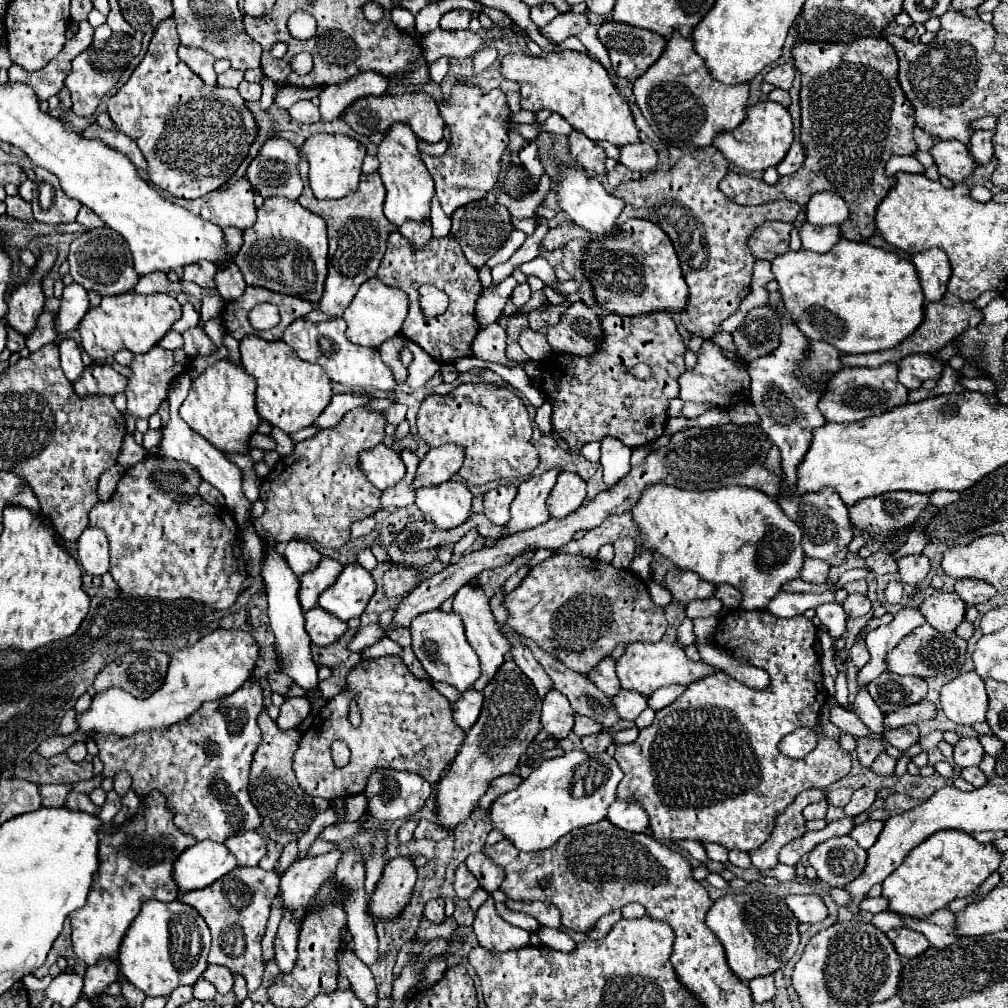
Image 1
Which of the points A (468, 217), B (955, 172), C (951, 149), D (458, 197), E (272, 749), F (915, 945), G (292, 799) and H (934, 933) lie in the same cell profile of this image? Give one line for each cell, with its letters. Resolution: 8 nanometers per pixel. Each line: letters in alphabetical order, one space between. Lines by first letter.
A
B C
D
E G
F
H

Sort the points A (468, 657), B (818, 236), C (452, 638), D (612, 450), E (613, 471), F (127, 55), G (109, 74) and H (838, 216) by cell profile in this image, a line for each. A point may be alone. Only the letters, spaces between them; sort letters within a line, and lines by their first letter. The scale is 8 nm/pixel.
A C
B
D E
F G
H

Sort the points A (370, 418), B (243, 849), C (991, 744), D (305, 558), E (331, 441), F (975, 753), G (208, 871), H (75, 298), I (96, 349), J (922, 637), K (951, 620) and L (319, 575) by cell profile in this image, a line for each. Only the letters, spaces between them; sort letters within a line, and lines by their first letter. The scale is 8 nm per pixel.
A E
B
C
D
F
G
H
I
J
K
L

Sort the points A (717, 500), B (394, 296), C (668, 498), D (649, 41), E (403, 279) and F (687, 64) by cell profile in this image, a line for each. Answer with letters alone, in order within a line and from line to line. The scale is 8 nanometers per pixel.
A C
B
D
E
F

